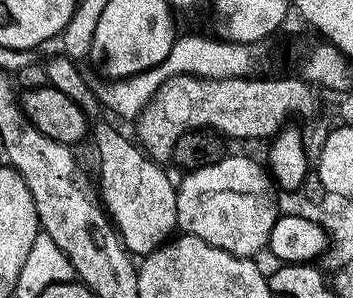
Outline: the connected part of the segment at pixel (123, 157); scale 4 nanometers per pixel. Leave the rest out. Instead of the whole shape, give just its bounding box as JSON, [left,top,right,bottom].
[44,52,178,258]

